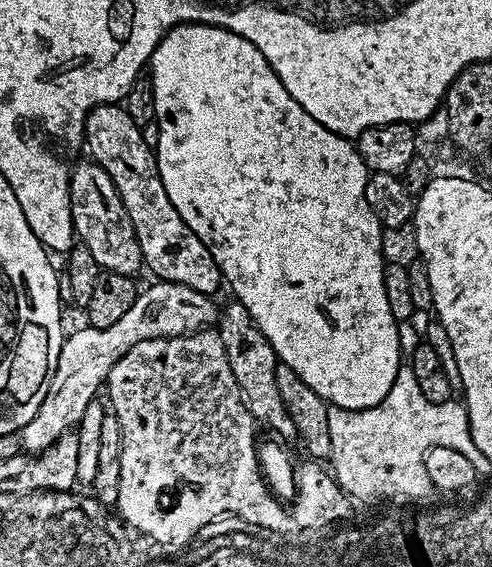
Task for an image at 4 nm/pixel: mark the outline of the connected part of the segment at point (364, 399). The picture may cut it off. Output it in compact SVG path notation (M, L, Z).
M181 22L178 26L166 31L157 44L157 48L151 53L149 77L155 97L155 122L157 127L159 126L159 143L156 141L153 149L155 158L159 162L159 175L165 184L165 192L169 196L173 208L177 208L177 212L181 212L181 220L185 220L185 224L189 224L189 228L193 228L193 232L197 232L197 236L203 241L205 248L209 248L213 260L219 266L219 271L223 273L229 286L231 282L231 290L235 293L232 295L241 304L245 304L245 308L251 313L251 319L255 321L259 331L267 337L269 344L273 344L275 355L279 357L280 363L293 368L293 372L297 372L297 376L301 376L301 380L305 380L305 384L309 384L309 388L313 388L313 392L317 392L317 396L321 396L331 406L340 406L342 410L364 410L381 404L381 400L385 400L389 388L393 388L393 380L401 365L401 359L399 359L399 330L401 330L401 326L395 321L393 312L389 312L389 299L385 297L385 280L383 279L385 263L381 252L381 236L384 227L379 225L377 216L373 216L373 208L369 208L369 204L365 200L365 184L369 177L369 171L361 160L356 143L344 138L341 134L334 134L332 130L325 128L317 120L313 120L313 116L309 116L309 112L305 112L305 108L301 108L301 104L297 104L297 100L293 100L293 96L289 96L285 84L281 84L281 80L273 72L269 60L265 60L265 56L261 56L259 49L253 44L249 44L249 40L245 40L245 36L237 36L237 32L226 30L220 26L210 26L204 22Z

